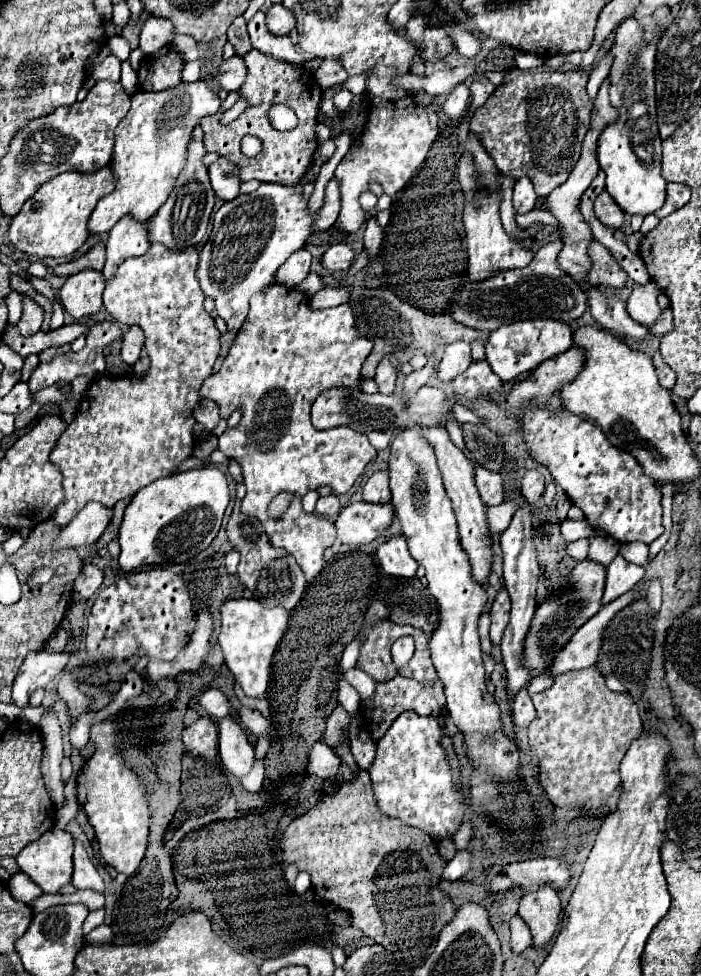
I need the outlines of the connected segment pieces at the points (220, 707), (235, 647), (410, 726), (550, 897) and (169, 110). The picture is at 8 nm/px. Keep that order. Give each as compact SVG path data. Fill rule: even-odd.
M207 688L207 690L201 694L199 704L201 704L215 720L231 714L231 712L229 712L229 702L227 702L225 694L223 694L221 690L217 690L217 688Z
M239 598L227 600L221 608L221 634L219 644L227 668L233 672L235 680L241 684L247 696L267 698L271 676L273 676L273 654L281 642L281 636L287 630L289 610L285 608L265 608L257 600Z
M403 712L377 742L377 756L369 768L369 774L379 808L387 816L415 826L427 834L449 836L457 832L463 812L467 810L467 802L465 794L455 790L451 782L451 768L439 738L441 730L433 718L417 716L415 712Z
M551 886L535 892L525 892L519 902L519 916L531 930L533 948L541 950L553 938L561 914L559 894Z
M197 80L193 84L179 84L175 88L163 92L135 92L131 110L125 120L119 122L115 132L115 148L111 158L111 168L115 176L115 190L99 200L93 214L89 216L89 234L103 234L109 232L123 216L131 216L137 222L147 222L155 216L155 212L165 204L169 198L169 190L173 188L173 180L177 180L181 168L185 166L187 158L187 144L191 140L191 130L199 124L199 118L215 114L221 106L219 96L211 90L211 82Z

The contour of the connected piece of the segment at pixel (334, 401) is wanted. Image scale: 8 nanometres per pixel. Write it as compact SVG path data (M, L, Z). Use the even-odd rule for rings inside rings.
M423 386L415 394L409 406L405 406L403 394L385 396L385 394L365 394L361 390L351 390L351 392L349 390L327 390L315 400L313 410L311 410L311 420L313 420L313 426L319 430L329 430L333 426L355 428L369 438L373 448L385 450L391 444L397 430L413 428L417 424L427 424L427 422L441 424L445 428L447 414L453 414L447 402L447 394L445 390L435 388L435 386Z

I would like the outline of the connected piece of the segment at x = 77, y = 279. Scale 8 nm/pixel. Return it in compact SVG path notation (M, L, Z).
M85 270L65 280L65 286L59 294L59 302L69 316L75 320L95 314L103 306L105 280L97 270Z

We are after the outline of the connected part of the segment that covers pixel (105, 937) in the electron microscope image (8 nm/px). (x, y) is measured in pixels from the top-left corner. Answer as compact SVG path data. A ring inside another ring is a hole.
M101 924L99 928L95 928L93 932L89 932L89 934L85 936L85 942L87 942L87 944L105 944L105 942L111 942L111 940L113 940L113 932L111 932L111 928L105 926L105 924Z

